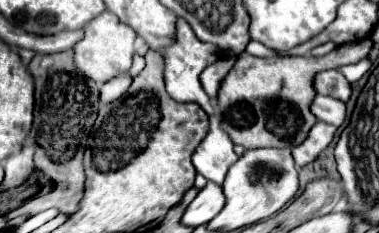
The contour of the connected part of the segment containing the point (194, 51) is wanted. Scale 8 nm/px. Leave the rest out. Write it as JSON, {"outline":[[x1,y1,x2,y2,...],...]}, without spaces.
{"outline":[[182,18,178,20,178,36,176,36,176,44,172,44,170,48,164,50,164,58,166,58,166,70,164,70,164,78,166,78,166,90,168,94,176,100,176,102,194,102,198,104,208,116,212,116,216,112,212,100,206,96,202,84,200,84,200,74,206,66,214,64,220,58,220,50,218,46,212,44,204,44,196,38,196,34,192,32,192,28,188,26,188,22,184,22]]}

